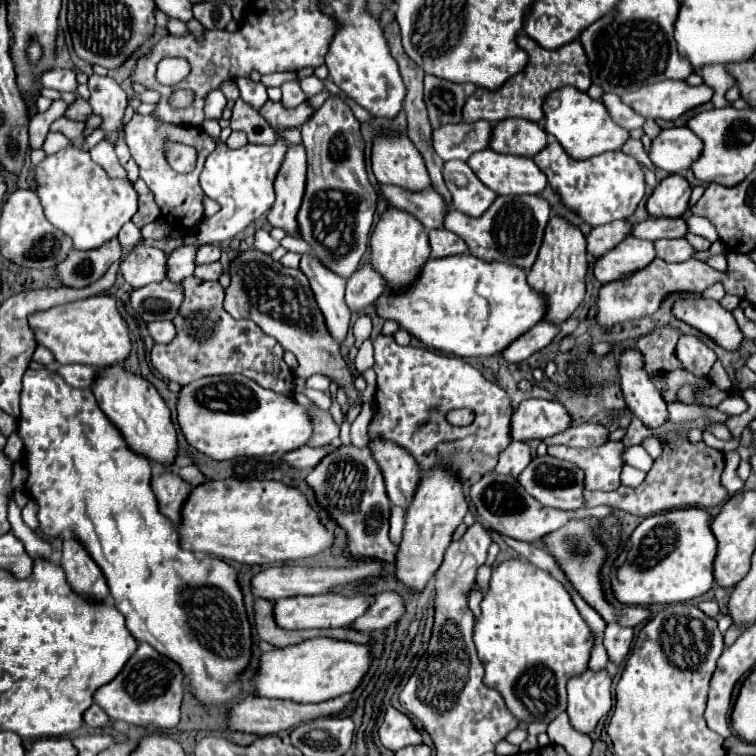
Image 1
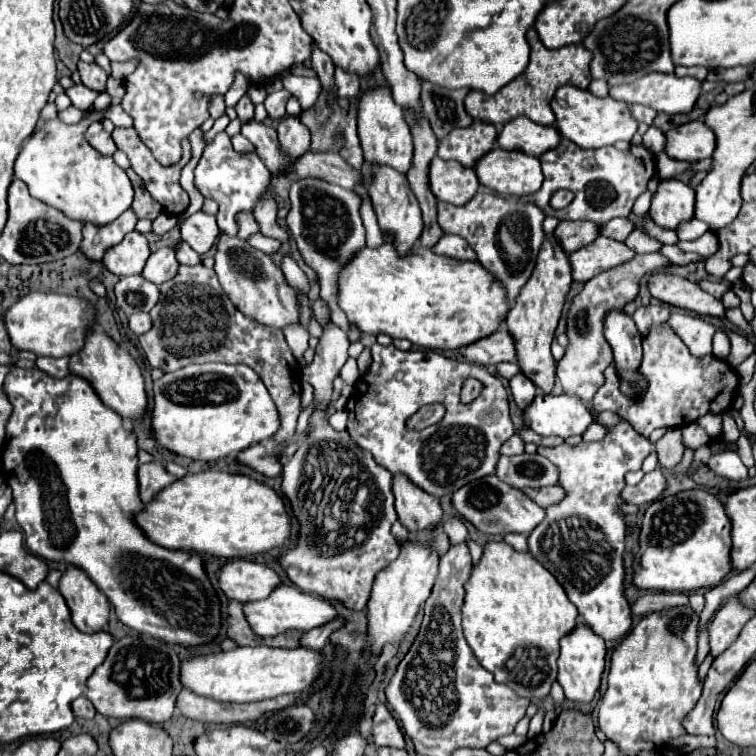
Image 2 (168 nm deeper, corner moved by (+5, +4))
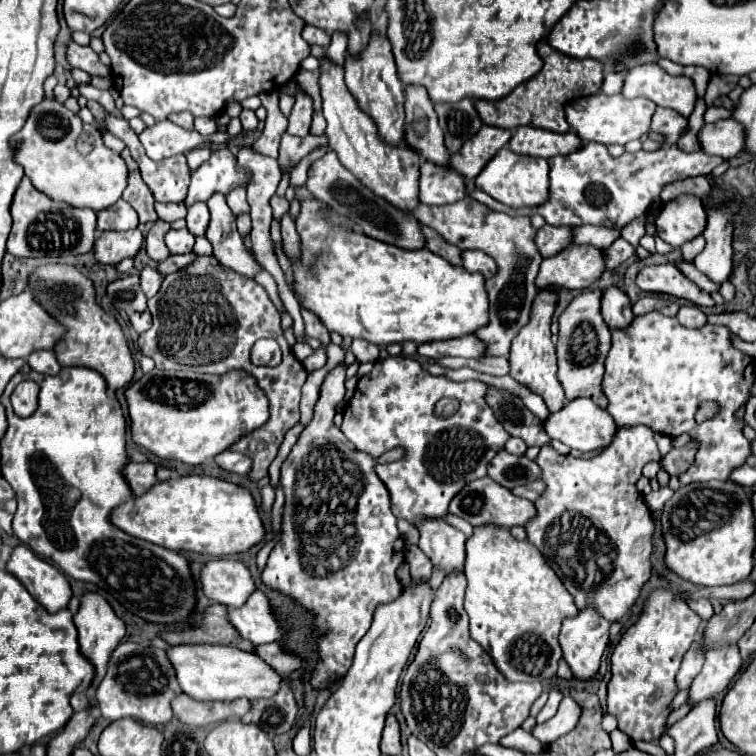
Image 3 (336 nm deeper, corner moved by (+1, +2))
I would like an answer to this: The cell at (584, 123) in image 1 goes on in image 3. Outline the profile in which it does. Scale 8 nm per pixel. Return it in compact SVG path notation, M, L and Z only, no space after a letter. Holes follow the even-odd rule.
M596 93L590 97L576 99L574 103L566 105L566 119L572 131L582 139L582 141L596 141L602 145L608 143L618 143L626 145L632 139L640 139L650 131L650 119L656 111L654 101L650 99L626 99L622 93L618 95L604 95Z

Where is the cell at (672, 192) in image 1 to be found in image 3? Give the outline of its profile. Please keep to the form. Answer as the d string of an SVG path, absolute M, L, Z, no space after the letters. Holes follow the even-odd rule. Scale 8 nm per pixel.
M680 195L674 201L662 205L656 217L658 237L680 249L686 241L702 235L706 219L706 209L702 209L702 201L698 197Z

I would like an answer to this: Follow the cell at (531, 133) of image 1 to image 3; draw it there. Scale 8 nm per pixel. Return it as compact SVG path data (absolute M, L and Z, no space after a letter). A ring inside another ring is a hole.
M518 127L514 137L510 139L510 149L514 153L530 155L530 157L544 157L544 159L574 153L580 147L582 147L582 141L572 131L552 133L552 131L536 129L536 127Z

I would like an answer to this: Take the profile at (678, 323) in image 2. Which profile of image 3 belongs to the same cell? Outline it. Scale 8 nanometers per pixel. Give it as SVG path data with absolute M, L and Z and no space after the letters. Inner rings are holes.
M684 305L684 307L680 307L676 317L678 317L678 321L684 327L702 327L702 325L706 325L706 315L700 311L698 305Z

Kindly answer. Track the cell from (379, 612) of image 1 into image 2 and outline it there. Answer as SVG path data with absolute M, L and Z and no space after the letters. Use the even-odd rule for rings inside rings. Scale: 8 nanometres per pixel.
M336 617L336 619L332 619L332 621L330 621L330 623L326 623L326 625L314 627L314 629L310 629L310 631L306 633L306 637L302 639L302 645L304 645L304 647L322 649L322 647L326 645L328 637L330 637L334 631L338 631L342 625L344 625L344 619Z

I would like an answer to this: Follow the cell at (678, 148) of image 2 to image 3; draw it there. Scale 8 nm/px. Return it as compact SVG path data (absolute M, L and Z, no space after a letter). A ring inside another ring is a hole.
M732 117L720 119L712 125L704 125L698 133L702 151L708 155L720 155L730 159L738 155L746 147L746 131L744 125L734 121Z

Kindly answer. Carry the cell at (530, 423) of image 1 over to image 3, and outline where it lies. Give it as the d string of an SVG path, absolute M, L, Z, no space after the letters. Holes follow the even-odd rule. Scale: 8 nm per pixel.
M574 399L570 403L566 403L560 411L552 413L548 417L548 421L544 421L544 429L552 439L558 439L572 449L594 451L594 449L608 447L610 441L614 441L614 433L616 433L618 425L610 417L610 413L606 413L604 409L594 405L590 399Z

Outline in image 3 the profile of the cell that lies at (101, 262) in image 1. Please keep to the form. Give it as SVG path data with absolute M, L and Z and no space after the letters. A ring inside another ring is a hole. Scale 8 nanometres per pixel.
M124 199L98 213L98 231L128 231L134 227L138 227L138 215Z

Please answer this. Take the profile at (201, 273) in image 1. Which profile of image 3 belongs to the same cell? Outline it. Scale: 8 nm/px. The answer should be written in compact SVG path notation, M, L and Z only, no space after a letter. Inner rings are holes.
M170 229L164 237L168 249L178 255L178 253L190 253L192 251L192 245L194 245L194 235L188 231L188 229L180 229L180 231L174 231Z

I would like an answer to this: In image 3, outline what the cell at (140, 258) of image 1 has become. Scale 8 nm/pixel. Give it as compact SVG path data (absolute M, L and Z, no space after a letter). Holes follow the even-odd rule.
M130 229L122 233L106 231L100 233L94 243L94 257L104 265L116 265L124 257L136 257L142 243L144 237L138 229Z

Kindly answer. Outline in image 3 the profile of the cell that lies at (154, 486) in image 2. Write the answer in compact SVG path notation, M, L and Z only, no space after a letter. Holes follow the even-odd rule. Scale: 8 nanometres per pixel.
M126 463L124 467L124 479L128 481L132 495L142 495L146 493L154 483L156 483L156 465L154 463Z

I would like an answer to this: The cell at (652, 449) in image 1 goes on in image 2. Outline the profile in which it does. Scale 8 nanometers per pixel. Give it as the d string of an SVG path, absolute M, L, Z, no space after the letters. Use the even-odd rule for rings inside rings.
M604 411L600 413L600 421L610 427L610 433L602 441L592 443L578 443L568 445L562 443L558 447L538 447L538 453L548 457L560 471L560 487L566 491L566 499L546 507L544 521L528 535L528 551L558 579L564 587L568 599L578 607L584 621L590 629L600 635L604 641L620 641L632 627L630 619L630 605L624 599L624 535L626 525L622 519L622 511L618 505L622 499L618 497L624 489L624 475L628 471L636 471L642 467L642 461L654 451L654 445L646 437L637 433L635 429L620 419L618 415Z

